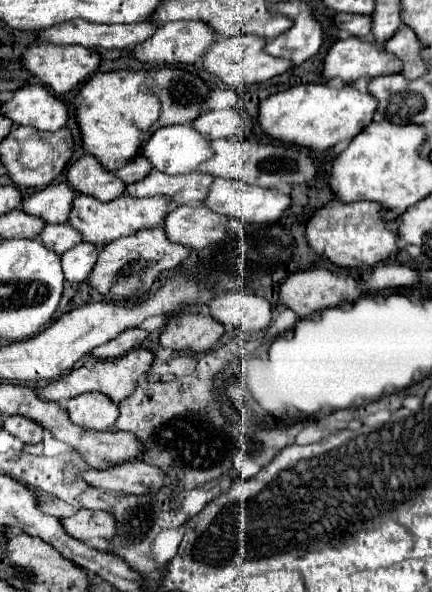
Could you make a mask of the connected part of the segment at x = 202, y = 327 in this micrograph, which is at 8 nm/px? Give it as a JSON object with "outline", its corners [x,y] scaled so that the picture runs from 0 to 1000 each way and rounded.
{"outline":[[[417,527],[394,537],[370,564],[375,588],[481,595],[519,564],[519,551],[491,534]]]}

